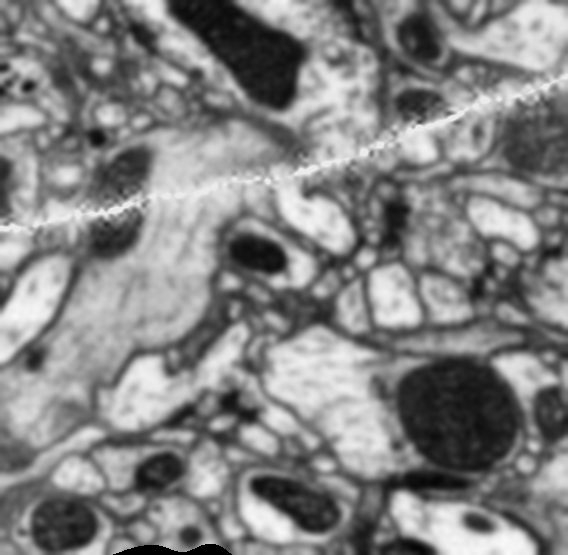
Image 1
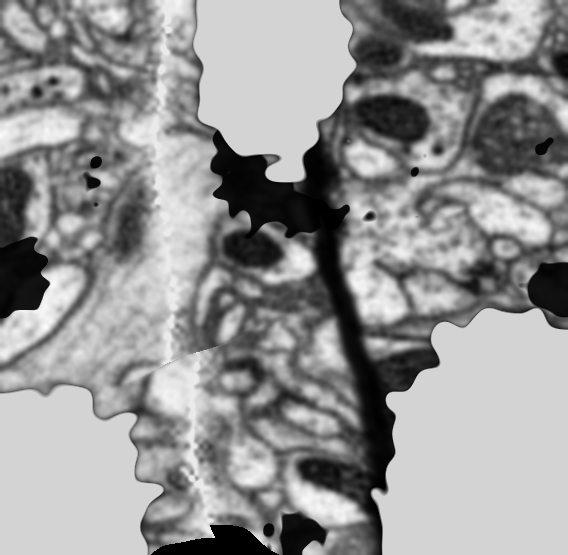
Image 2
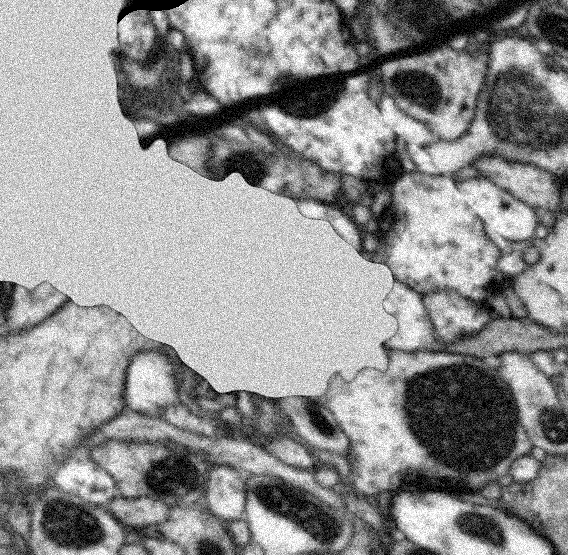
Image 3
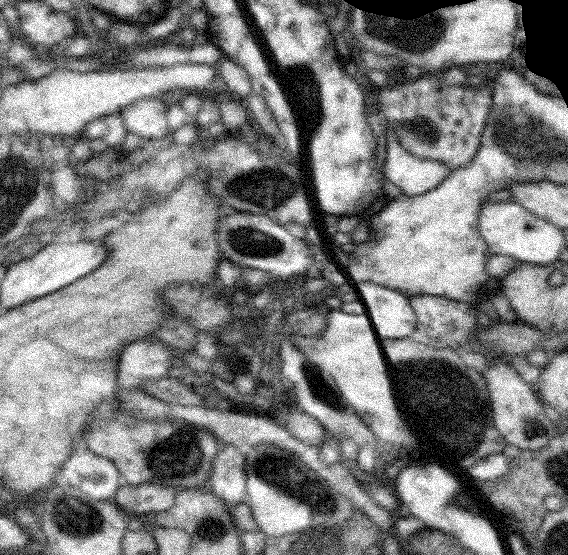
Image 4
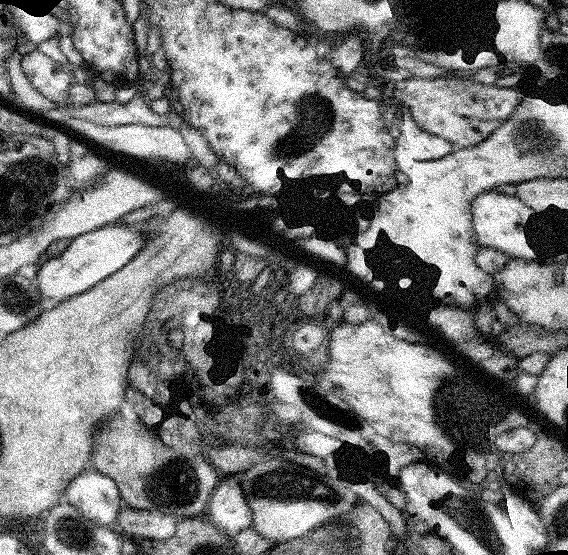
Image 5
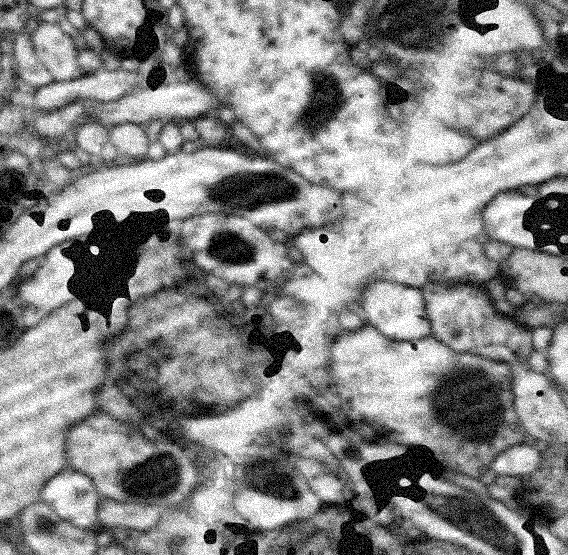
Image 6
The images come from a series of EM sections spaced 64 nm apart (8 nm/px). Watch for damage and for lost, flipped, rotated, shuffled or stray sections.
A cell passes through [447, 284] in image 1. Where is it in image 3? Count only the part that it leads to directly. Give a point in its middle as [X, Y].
[453, 317]

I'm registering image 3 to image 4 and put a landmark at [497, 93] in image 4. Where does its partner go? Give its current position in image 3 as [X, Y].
[501, 63]

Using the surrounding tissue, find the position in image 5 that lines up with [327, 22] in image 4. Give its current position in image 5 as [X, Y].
[335, 54]

